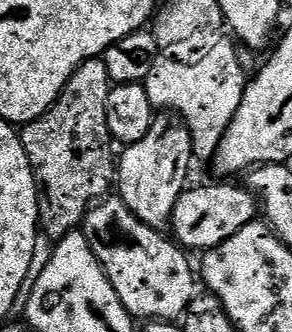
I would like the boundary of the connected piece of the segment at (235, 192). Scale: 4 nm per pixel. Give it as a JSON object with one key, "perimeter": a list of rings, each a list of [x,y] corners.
{"perimeter":[[[218,182],[222,184],[202,184],[199,188],[194,186],[187,187],[182,193],[182,197],[176,202],[176,210],[172,210],[170,228],[175,241],[183,249],[191,250],[195,248],[198,254],[208,248],[220,246],[236,230],[244,230],[244,226],[255,223],[256,217],[260,212],[260,201],[249,187],[242,188],[238,182]]]}

